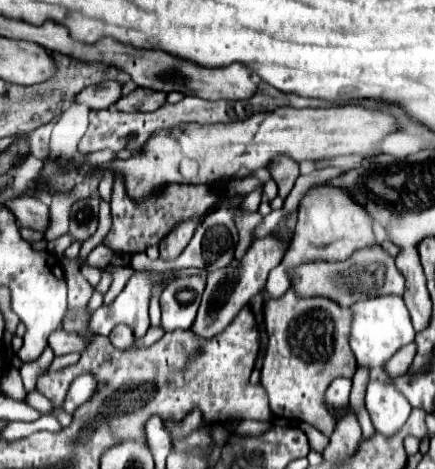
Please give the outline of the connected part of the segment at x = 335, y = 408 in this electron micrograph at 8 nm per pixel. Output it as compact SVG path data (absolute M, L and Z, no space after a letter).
M334 379L330 383L330 387L326 389L326 401L330 403L330 411L338 417L338 413L342 413L344 407L348 407L348 397L350 397L350 389L352 389L352 379Z

